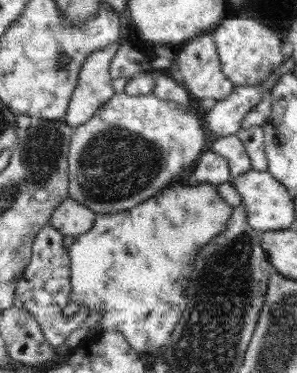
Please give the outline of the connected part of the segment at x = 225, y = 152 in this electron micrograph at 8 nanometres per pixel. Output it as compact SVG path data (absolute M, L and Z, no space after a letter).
M235 134L219 137L214 143L211 143L209 148L210 151L214 151L228 160L231 178L240 178L240 175L245 175L248 171L253 170L246 149L244 143L241 143Z

